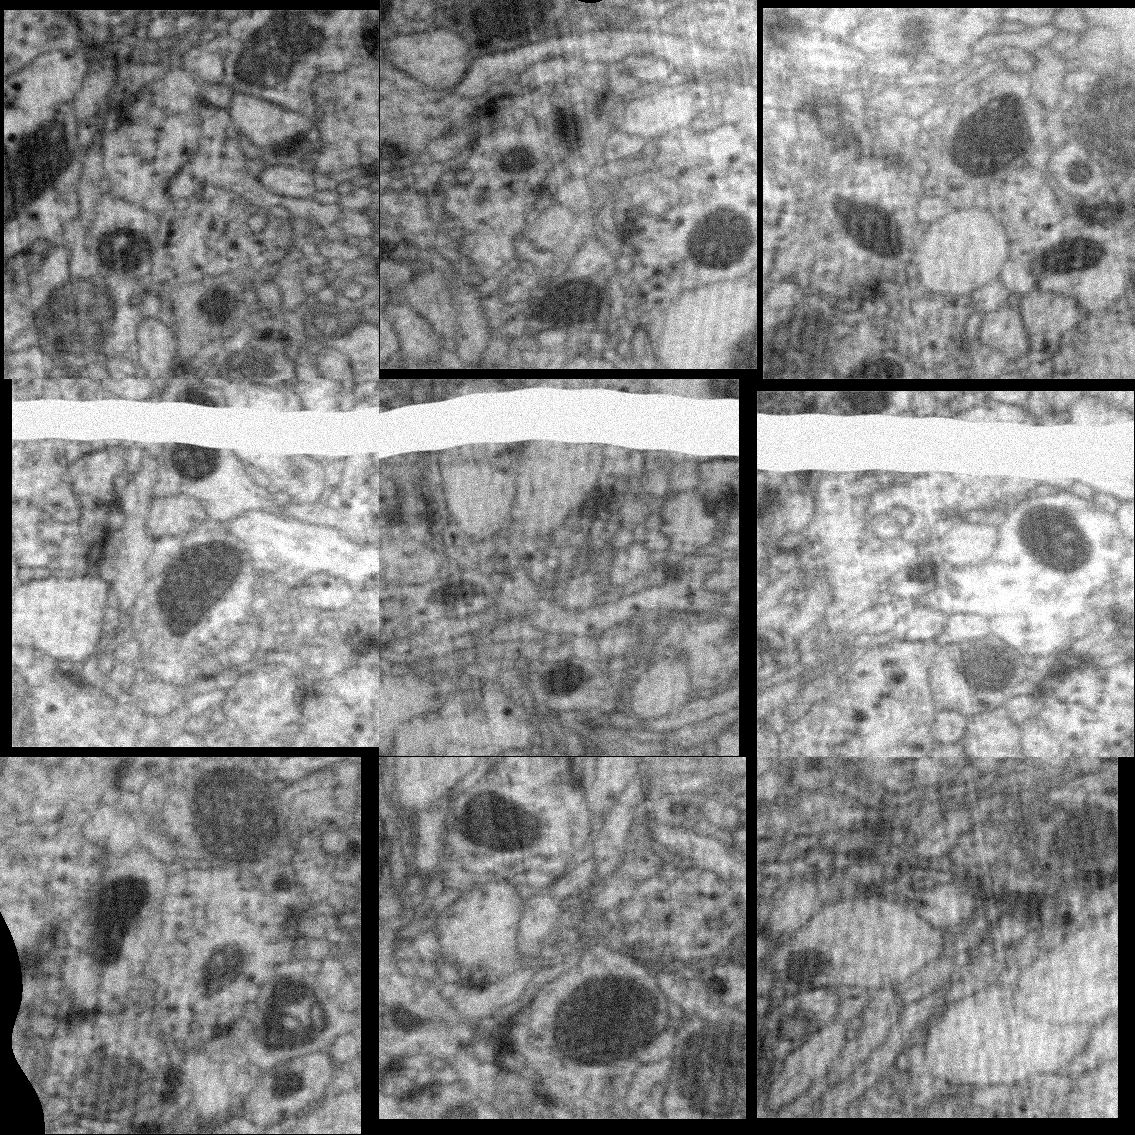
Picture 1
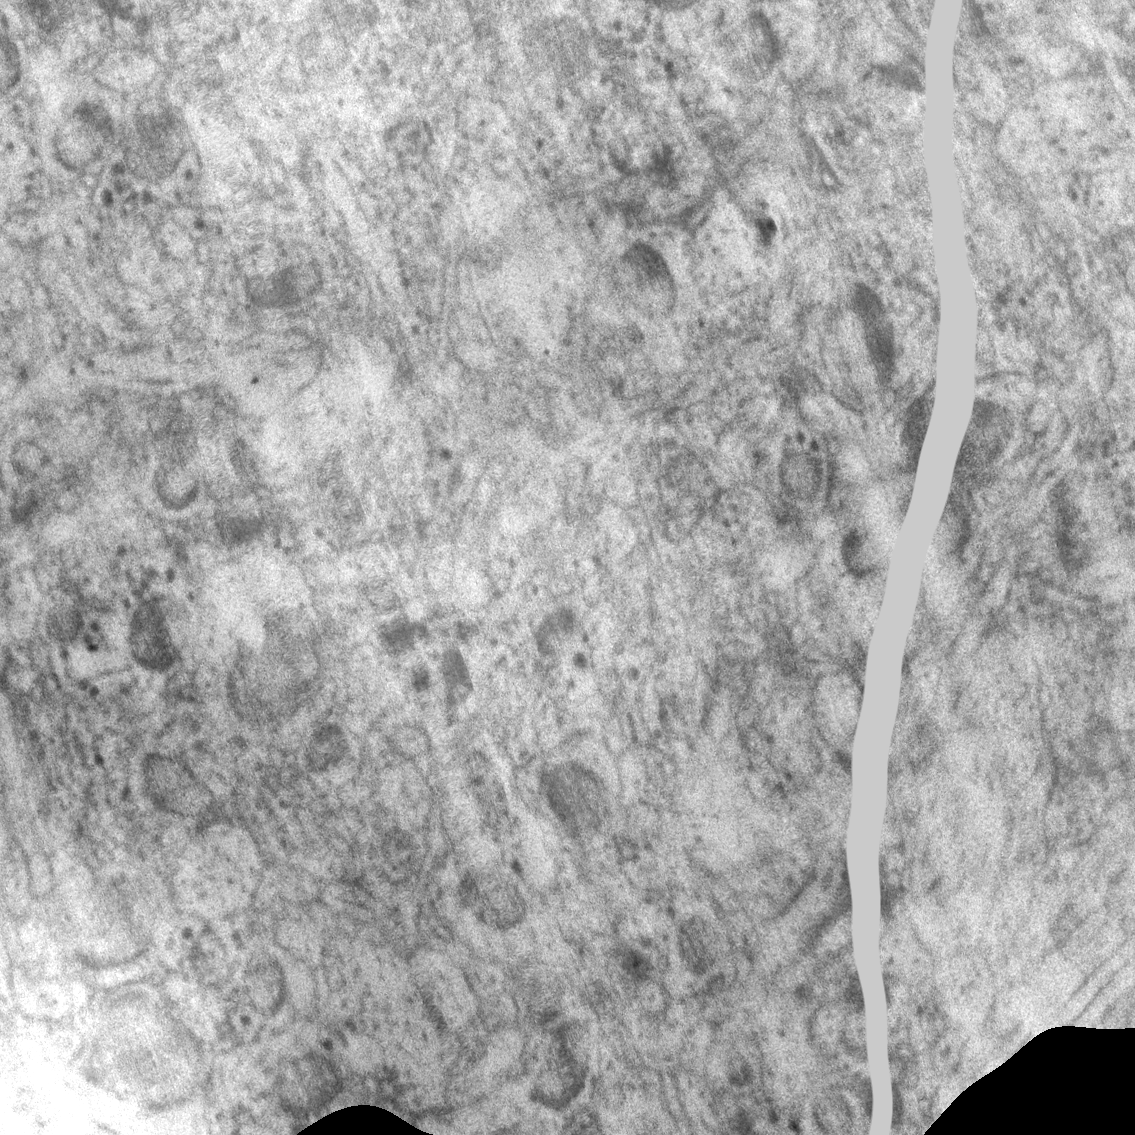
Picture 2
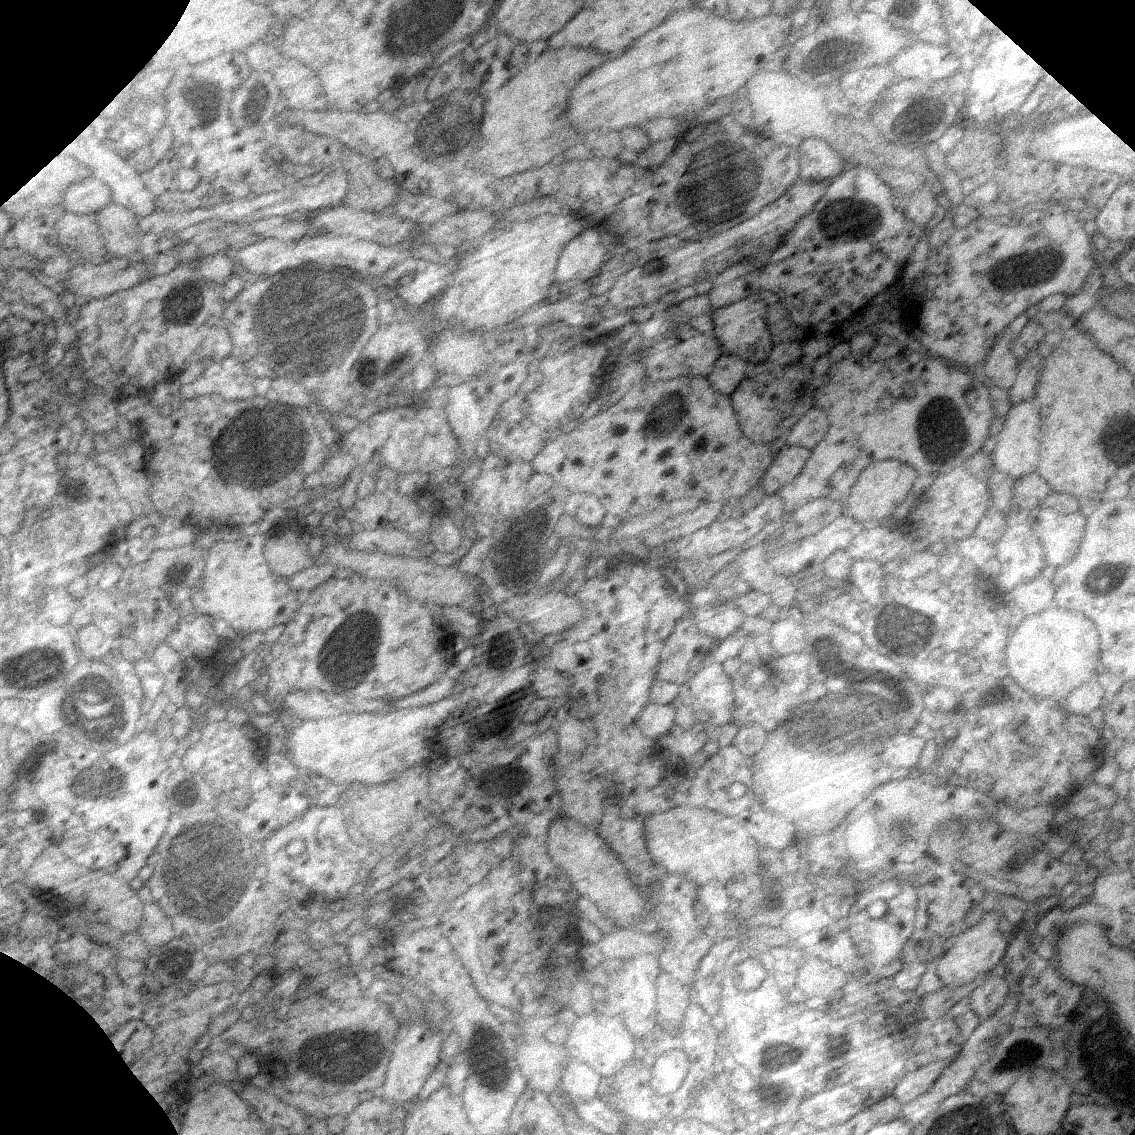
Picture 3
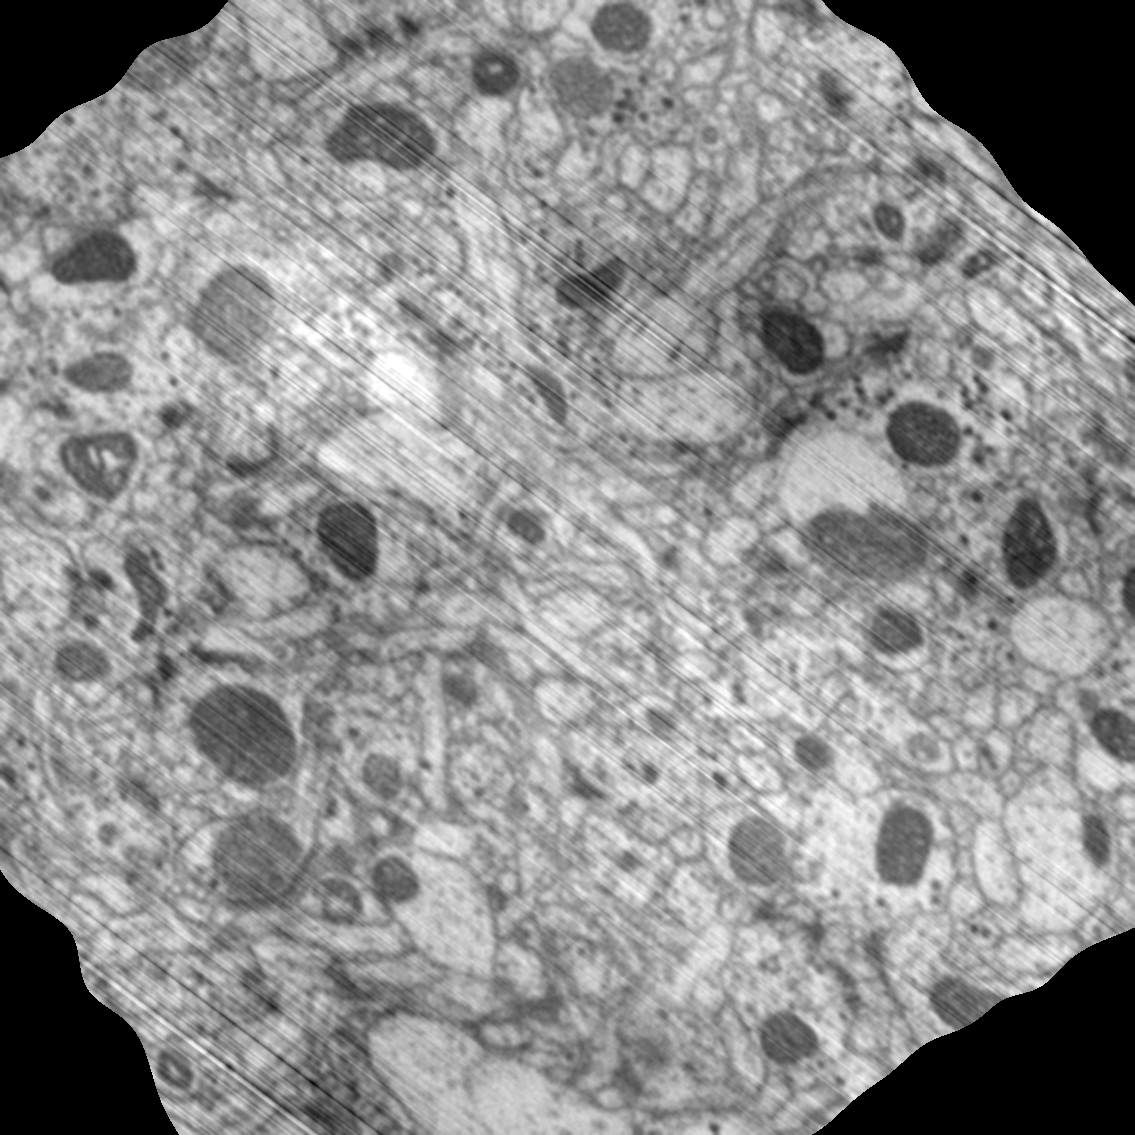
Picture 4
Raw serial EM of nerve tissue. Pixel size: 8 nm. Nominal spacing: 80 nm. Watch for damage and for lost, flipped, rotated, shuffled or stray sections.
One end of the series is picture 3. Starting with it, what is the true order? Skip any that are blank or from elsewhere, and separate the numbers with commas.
3, 1, 4, 2

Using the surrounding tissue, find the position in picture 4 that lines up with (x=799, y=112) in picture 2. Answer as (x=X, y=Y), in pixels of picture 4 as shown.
(x=112, y=540)

